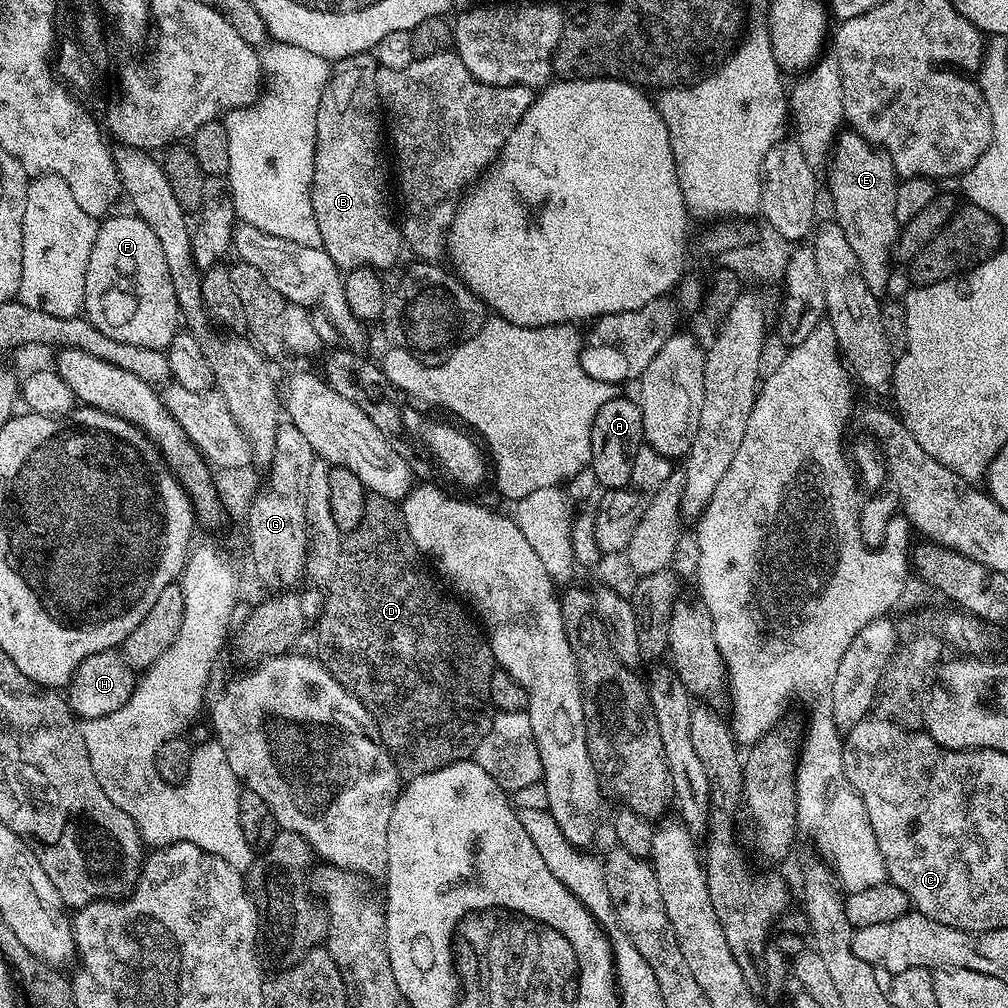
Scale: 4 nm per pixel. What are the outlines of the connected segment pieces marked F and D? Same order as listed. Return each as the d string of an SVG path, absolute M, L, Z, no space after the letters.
M109 215L97 227L94 250L90 250L83 307L86 319L118 342L167 349L181 327L182 317L162 246L154 230L139 216L116 215Z
M369 494L366 498L366 510L362 514L362 522L358 522L356 529L344 536L342 550L338 554L338 570L330 581L330 587L327 589L328 596L326 592L326 599L323 601L322 611L318 617L320 625L316 628L316 648L320 651L318 653L320 663L351 696L358 698L358 702L362 702L362 706L372 716L372 721L380 731L380 740L384 744L384 749L392 755L392 761L396 763L396 771L405 781L418 778L422 774L437 772L440 768L450 766L459 760L475 757L476 747L490 730L494 717L490 698L490 678L494 671L492 647L488 645L481 625L475 619L472 621L468 617L469 609L467 607L464 609L462 605L447 600L436 589L436 584L432 581L431 574L424 569L423 563L425 564L425 561L421 553L416 551L415 544L404 529L404 522L397 505L381 496Z

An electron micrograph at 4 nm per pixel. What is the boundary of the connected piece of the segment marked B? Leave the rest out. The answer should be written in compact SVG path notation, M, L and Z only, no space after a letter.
M366 52L335 61L326 90L322 90L322 102L318 106L312 205L322 236L321 247L342 270L365 266L388 270L397 265L395 263L404 251L403 231L399 223L394 222L394 216L388 209L388 196L384 193L384 160L380 157L382 105L376 92L377 71L375 55Z

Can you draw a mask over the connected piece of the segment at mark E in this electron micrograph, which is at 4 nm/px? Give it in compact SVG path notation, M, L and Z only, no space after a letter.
M844 130L832 145L827 172L828 192L832 195L832 208L836 211L834 221L846 234L850 249L854 250L860 263L866 285L877 297L883 297L892 280L896 238L902 227L894 214L898 177L892 160L883 148L870 143L857 132Z

